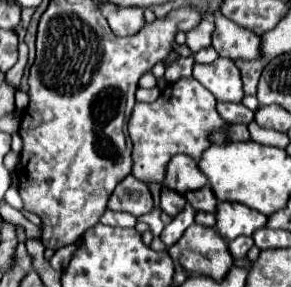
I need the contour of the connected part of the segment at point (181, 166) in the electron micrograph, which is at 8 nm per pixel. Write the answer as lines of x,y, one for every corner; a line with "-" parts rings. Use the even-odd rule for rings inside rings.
176,155
168,163
168,171
166,171
162,185
184,195
186,191
194,191
196,187
204,187
206,181
208,181
206,175
200,171
198,163
192,157

